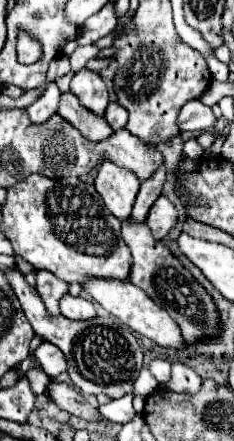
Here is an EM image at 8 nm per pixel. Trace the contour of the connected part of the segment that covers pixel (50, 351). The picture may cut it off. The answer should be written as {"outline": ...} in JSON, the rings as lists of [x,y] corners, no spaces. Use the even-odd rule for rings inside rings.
{"outline":[[[42,342],[36,350],[36,360],[38,364],[44,368],[44,372],[50,376],[50,378],[56,378],[58,374],[66,372],[66,360],[62,356],[62,350],[56,348],[54,344],[50,342]]]}

